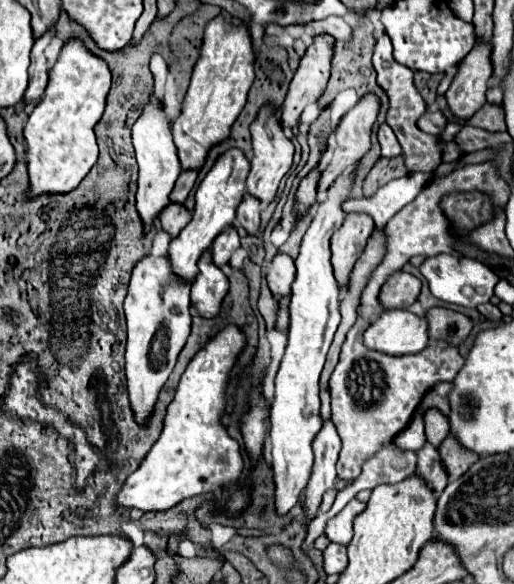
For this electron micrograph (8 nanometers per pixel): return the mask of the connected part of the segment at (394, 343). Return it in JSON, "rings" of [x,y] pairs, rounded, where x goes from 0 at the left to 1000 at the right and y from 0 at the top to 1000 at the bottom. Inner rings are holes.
{"rings":[[[751,531],[743,541],[708,568],[708,592],[720,599],[735,599],[755,610],[786,610],[821,603],[833,592],[829,572],[829,545],[805,541],[794,531]]]}

